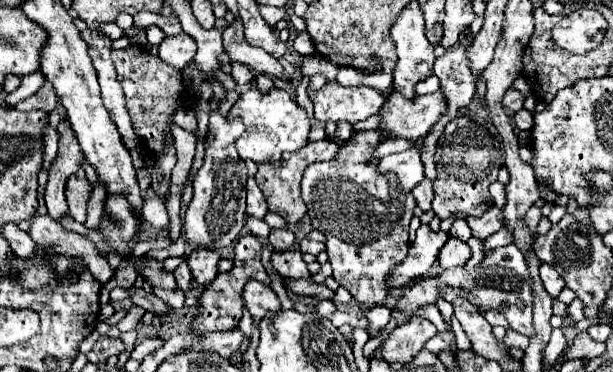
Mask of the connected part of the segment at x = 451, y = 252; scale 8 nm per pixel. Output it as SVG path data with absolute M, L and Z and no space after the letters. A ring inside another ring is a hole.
M450 238L450 240L442 246L442 250L440 250L440 254L438 254L438 262L440 262L442 268L464 266L470 256L472 256L472 252L470 252L470 248L468 248L466 242L462 242L462 240L458 240L458 238Z

